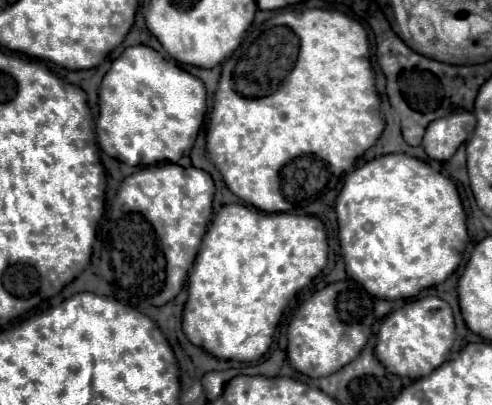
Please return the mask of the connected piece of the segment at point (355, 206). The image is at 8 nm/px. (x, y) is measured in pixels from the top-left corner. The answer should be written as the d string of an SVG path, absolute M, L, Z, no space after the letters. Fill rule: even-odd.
M386 154L386 156L378 156L370 162L366 162L362 168L356 168L354 172L350 172L344 178L344 188L340 190L338 198L336 198L336 216L338 216L338 238L340 238L340 250L344 256L346 274L351 280L356 280L358 284L362 284L366 288L368 294L376 296L376 298L386 298L386 300L398 300L398 298L412 298L416 296L420 290L436 286L440 282L444 282L460 264L462 260L462 252L466 248L468 242L468 232L466 232L466 214L458 196L458 190L454 186L454 182L446 176L442 176L440 172L432 170L426 162L412 158L408 154Z

